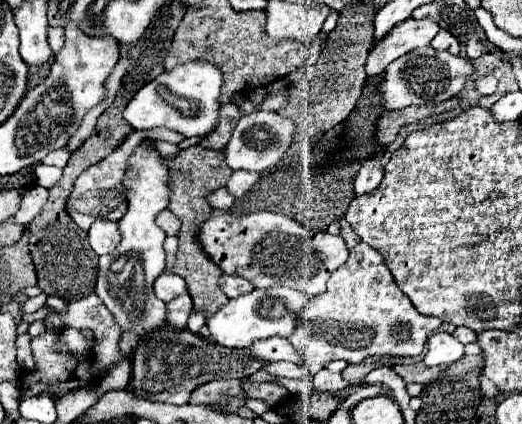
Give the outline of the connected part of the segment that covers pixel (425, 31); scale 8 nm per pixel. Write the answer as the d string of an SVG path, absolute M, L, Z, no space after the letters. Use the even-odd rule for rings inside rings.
M406 19L372 47L366 61L366 75L380 75L394 59L406 55L418 45L430 45L430 41L440 31L438 23L432 19Z

